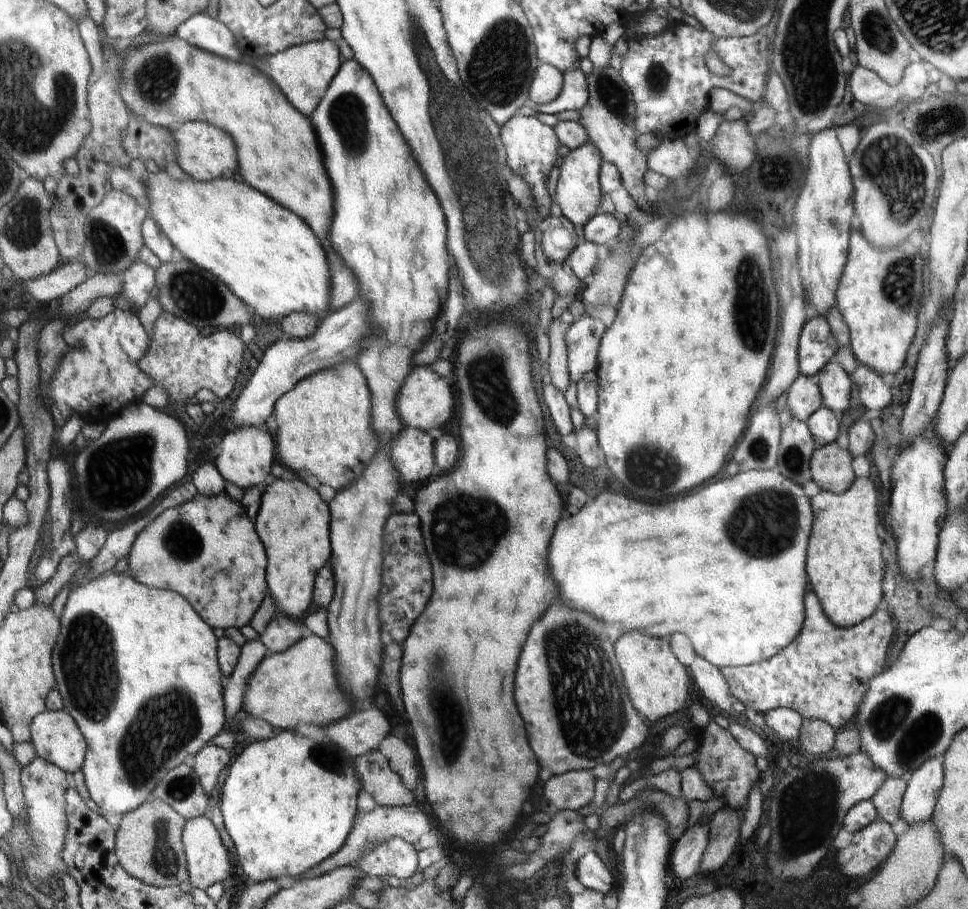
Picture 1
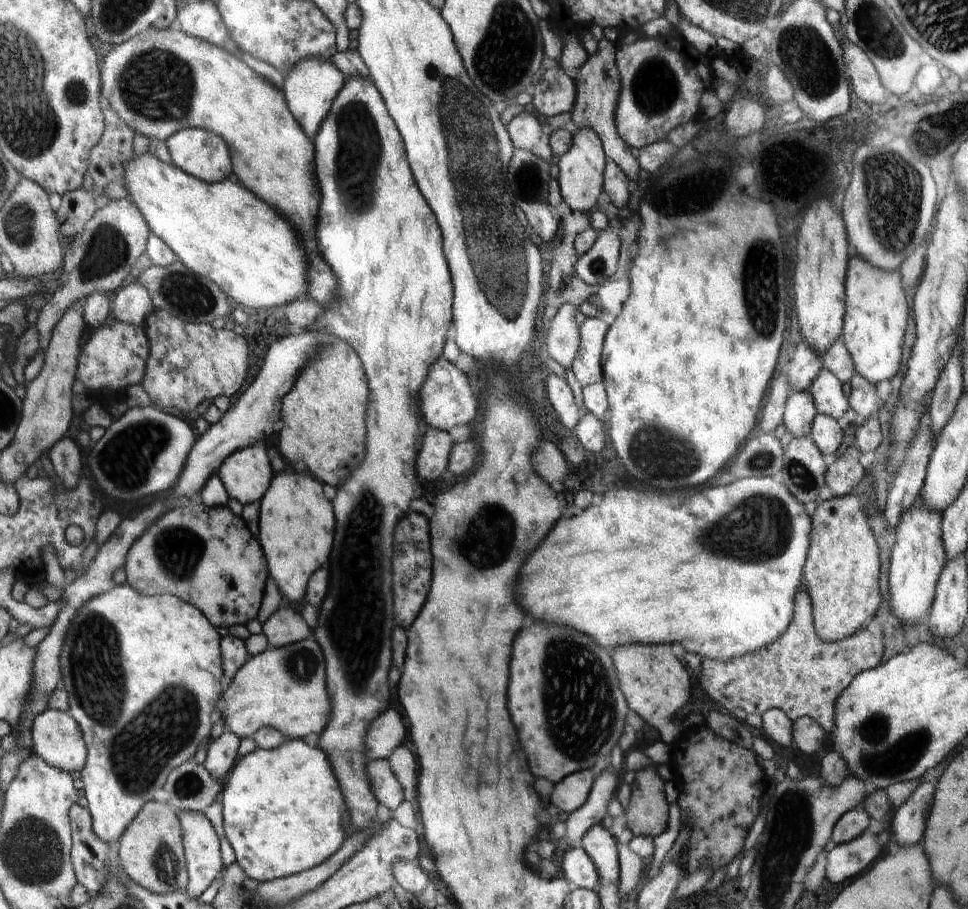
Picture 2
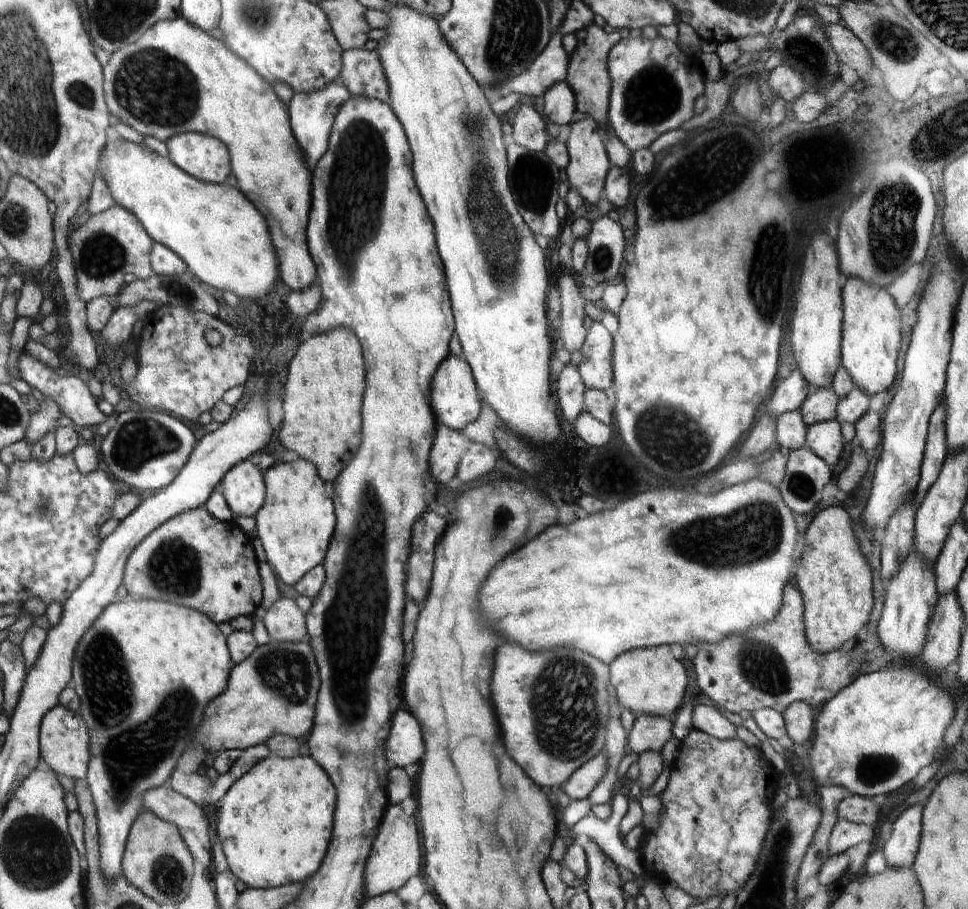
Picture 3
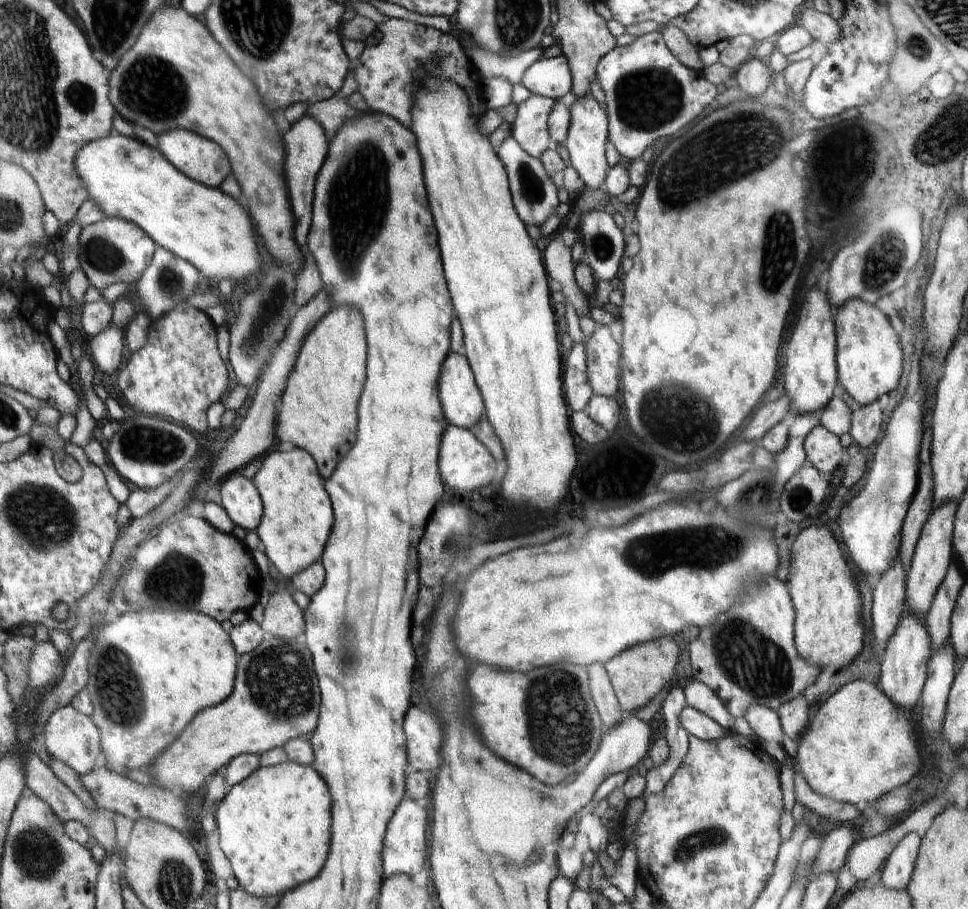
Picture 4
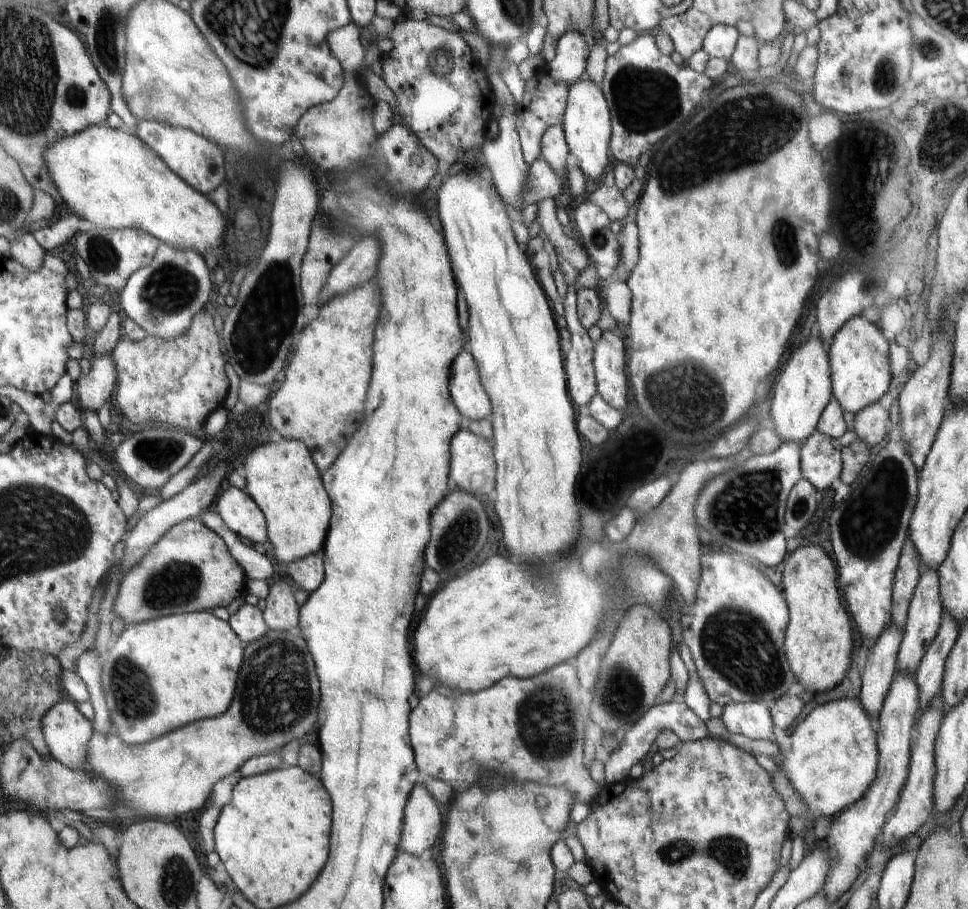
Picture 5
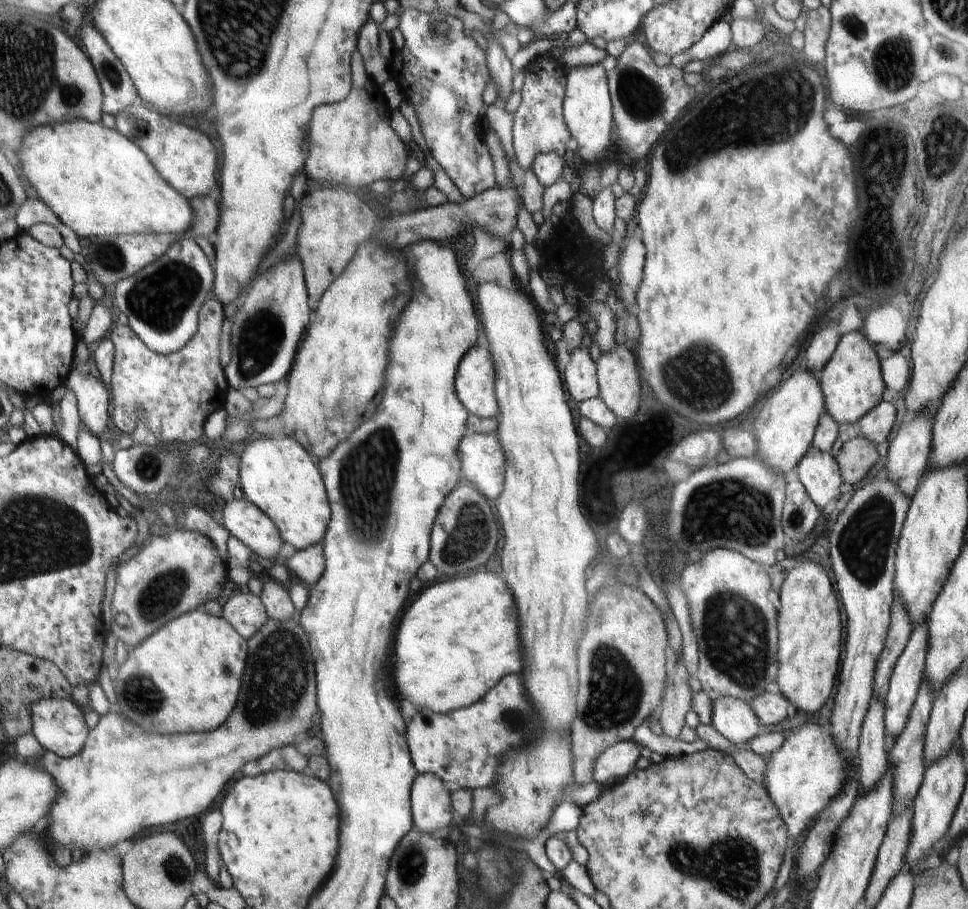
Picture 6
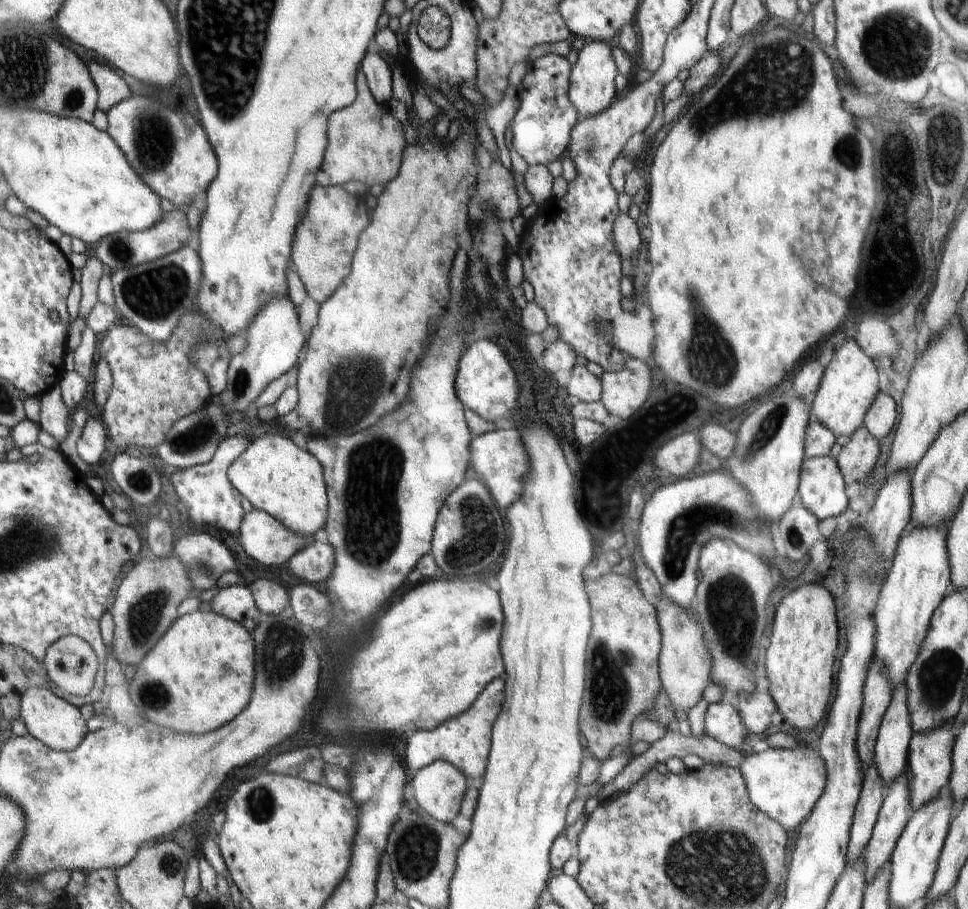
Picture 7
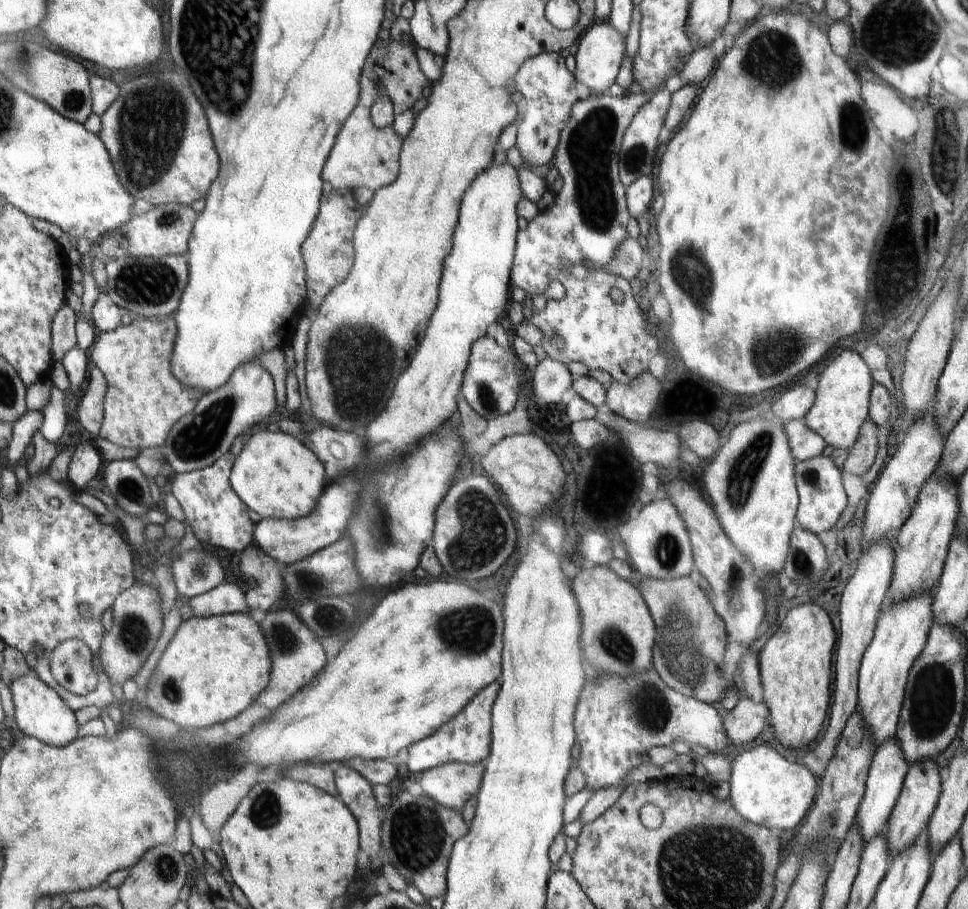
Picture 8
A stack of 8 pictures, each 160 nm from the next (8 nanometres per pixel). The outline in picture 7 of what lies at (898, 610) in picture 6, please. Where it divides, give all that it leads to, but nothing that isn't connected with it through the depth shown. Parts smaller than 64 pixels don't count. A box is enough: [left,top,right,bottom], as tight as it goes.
[857,662,892,771]

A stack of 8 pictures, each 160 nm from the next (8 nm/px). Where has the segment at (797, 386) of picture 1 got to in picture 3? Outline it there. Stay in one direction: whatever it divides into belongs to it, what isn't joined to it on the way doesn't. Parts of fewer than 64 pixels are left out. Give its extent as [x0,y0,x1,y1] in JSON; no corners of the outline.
[776,409,808,451]

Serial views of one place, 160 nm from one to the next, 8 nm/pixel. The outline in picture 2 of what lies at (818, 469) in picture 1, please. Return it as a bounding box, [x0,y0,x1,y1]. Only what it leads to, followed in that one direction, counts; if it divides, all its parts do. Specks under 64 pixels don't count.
[825,448,864,497]

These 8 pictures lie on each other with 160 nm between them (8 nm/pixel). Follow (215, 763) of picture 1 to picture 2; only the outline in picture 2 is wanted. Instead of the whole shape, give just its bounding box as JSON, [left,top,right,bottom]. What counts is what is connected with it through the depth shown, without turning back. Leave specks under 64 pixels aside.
[203,730,241,778]

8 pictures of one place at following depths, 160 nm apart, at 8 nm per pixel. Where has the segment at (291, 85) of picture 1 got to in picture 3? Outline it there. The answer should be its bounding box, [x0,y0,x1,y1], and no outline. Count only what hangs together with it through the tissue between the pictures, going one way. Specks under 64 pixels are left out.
[288,82,351,170]

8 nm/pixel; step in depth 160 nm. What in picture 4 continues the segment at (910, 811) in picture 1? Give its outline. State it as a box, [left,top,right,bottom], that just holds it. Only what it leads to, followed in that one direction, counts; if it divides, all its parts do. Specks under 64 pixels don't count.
[881,833,921,890]

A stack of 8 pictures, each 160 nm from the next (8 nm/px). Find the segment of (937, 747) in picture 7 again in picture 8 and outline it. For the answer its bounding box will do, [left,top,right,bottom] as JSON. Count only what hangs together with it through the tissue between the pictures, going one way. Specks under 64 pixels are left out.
[885,758,942,860]

